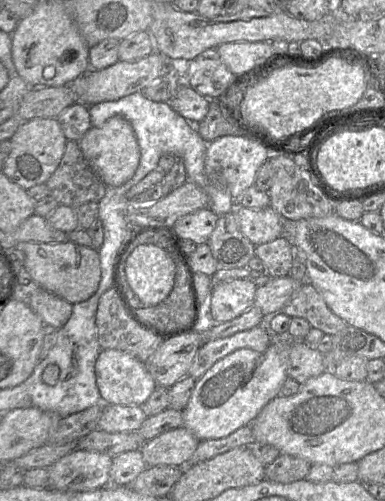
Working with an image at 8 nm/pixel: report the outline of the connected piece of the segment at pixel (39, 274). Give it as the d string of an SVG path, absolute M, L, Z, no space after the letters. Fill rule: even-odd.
M67 241L62 243L19 242L16 247L24 257L24 269L45 290L71 304L88 300L101 280L98 249Z

